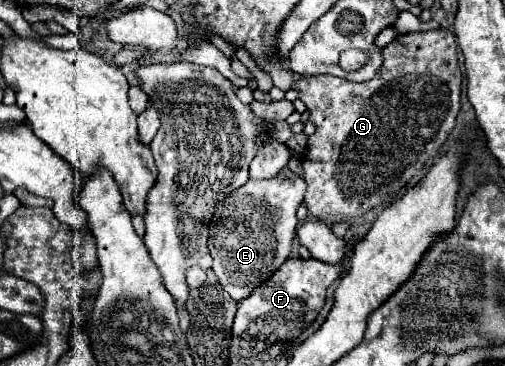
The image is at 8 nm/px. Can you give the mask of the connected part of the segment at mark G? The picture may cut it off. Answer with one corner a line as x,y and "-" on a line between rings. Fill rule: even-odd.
447,28
399,34
383,50
383,66
377,78
365,84
353,84
345,78
331,74
317,74
297,78
293,90
299,92
299,100
305,102
309,120
315,124
315,134
309,136
307,152
301,160
303,180
307,182
305,204
311,216
319,220
349,220
363,216
371,208
385,202
387,196
395,196
417,174
415,166
427,166
451,134
455,118
459,114
461,96
461,70
457,60
455,34

